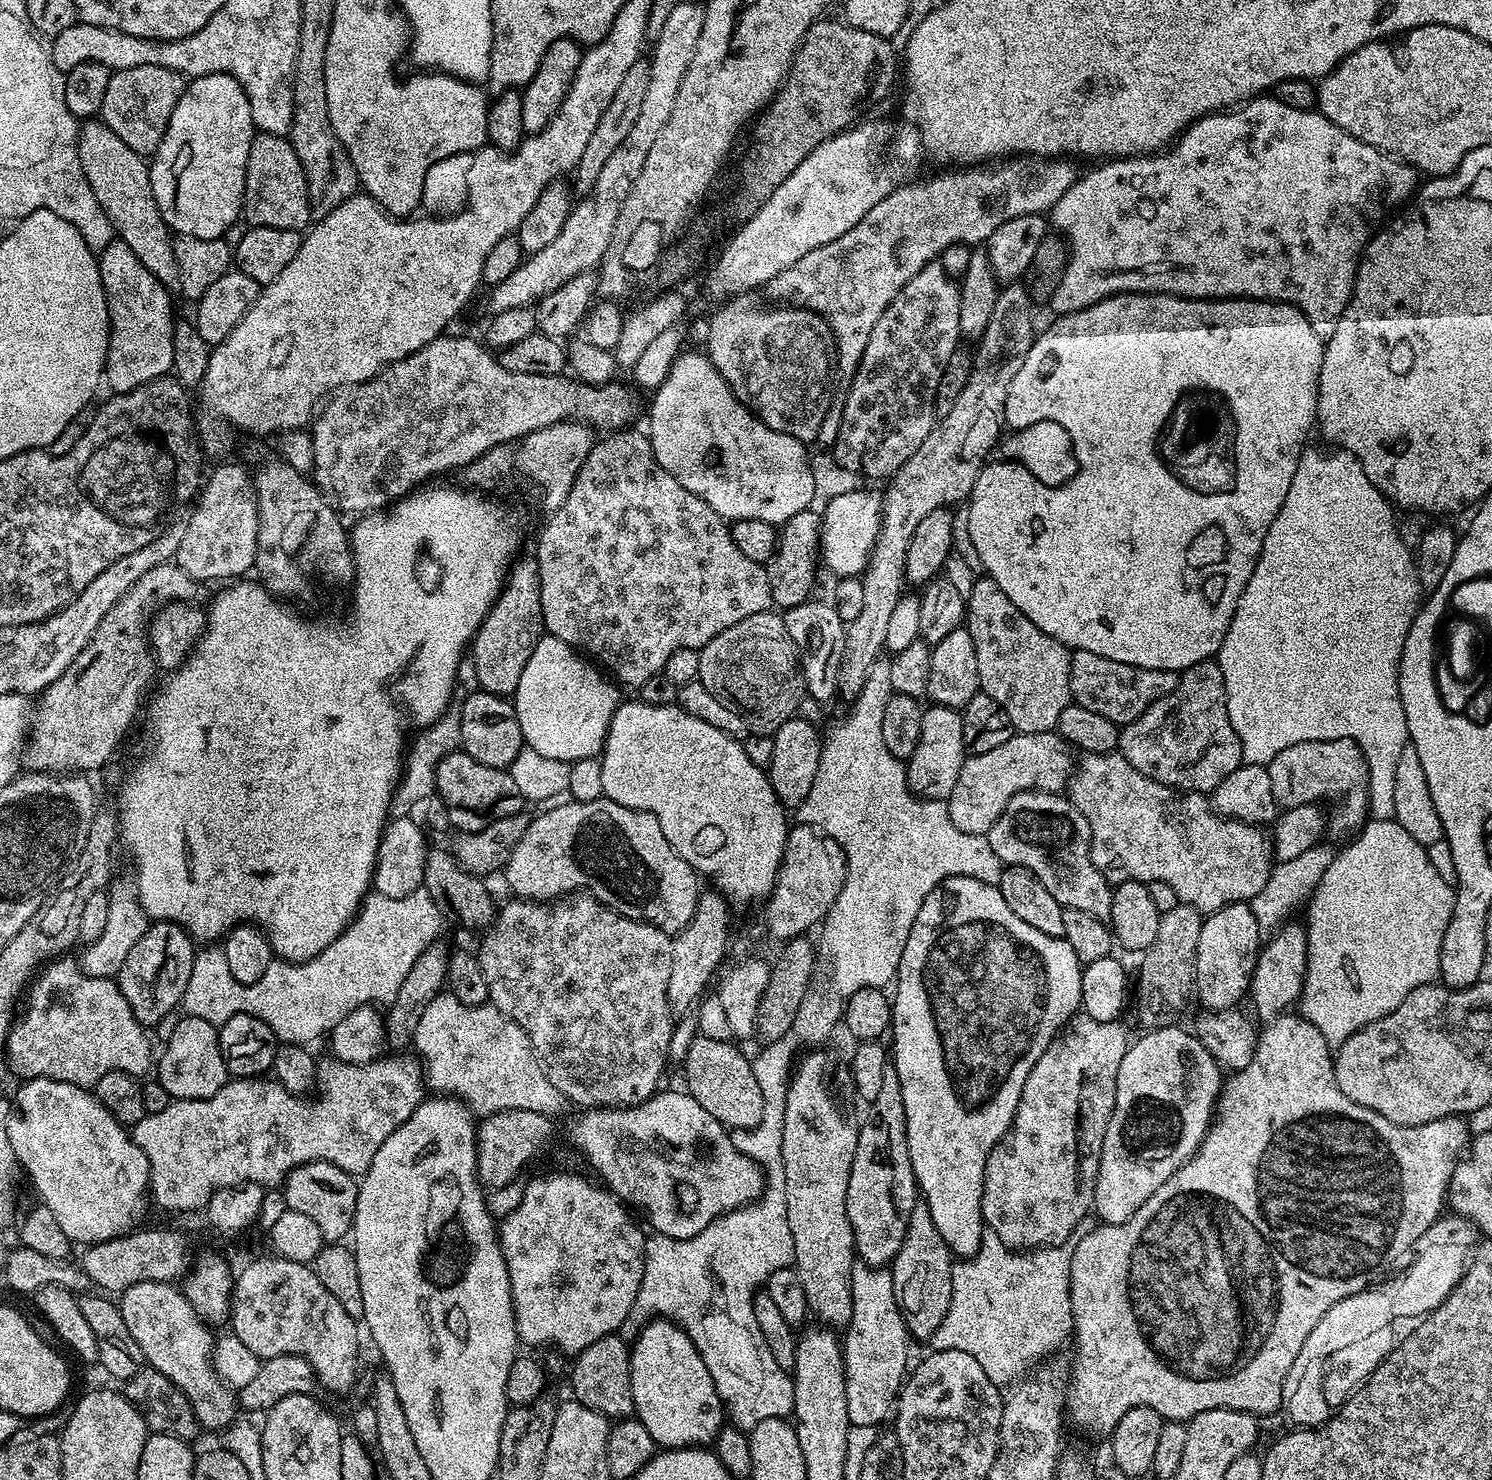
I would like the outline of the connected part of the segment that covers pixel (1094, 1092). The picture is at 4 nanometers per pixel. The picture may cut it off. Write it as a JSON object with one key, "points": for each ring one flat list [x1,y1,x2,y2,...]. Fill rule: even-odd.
{"points":[[1077,1014,1064,1025,1062,1034,1046,1046,1042,1058,1034,1062,1034,1070,1030,1070,1030,1078,1026,1078,1026,1086,1022,1086,1022,1098,1018,1102,1018,1110,1014,1114,1012,1128,1008,1135,996,1145,995,1150,984,1167,984,1185,982,1186,982,1214,987,1231,998,1234,1000,1241,1013,1250,1035,1250,1038,1248,1054,1248,1061,1244,1067,1244,1073,1239,1072,1231,1084,1220,1087,1212,1093,1211,1092,1195,1094,1194,1095,1179,1080,1180,1080,1176,1091,1173,1100,1165,1102,1154,1102,1142,1106,1136,1106,1126,1110,1122,1110,1114,1114,1110,1114,1098,1116,1097,1116,1079,1118,1078,1118,1066,1122,1066,1122,1058,1126,1058,1126,1050,1130,1043,1130,1035,1123,1028,1120,1020,1110,1022,1098,1022,1094,1018,1083,1014]]}

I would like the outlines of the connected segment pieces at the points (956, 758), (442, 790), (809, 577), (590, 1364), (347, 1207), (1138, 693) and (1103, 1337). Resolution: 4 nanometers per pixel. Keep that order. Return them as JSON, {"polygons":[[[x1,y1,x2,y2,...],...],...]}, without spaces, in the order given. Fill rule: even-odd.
{"polygons":[[[925,707,922,734,914,746,914,754,906,761,909,790,921,800,947,801,958,782,958,770,962,770,965,759,961,713,954,708]],[[457,750,438,762,435,795,442,798,448,811,448,823,460,832,477,832,498,818,510,818,525,807,526,799,508,770,482,766,470,754]],[[810,508,794,514,779,529,776,553,768,559,768,581,773,605,777,609,787,610,805,604,813,595,812,587,816,584,816,564,821,563,820,521,822,516,812,513]],[[613,1334,590,1342,586,1350,575,1353,572,1364,571,1395,582,1406,590,1406,598,1414,607,1416,609,1421,629,1419,635,1413,632,1393,632,1353,630,1344,623,1335]],[[319,1160,303,1164,289,1172,284,1177,282,1191,289,1209,298,1214,306,1214,306,1218,318,1226,325,1242,340,1242,352,1231,358,1202,357,1187,357,1181,348,1173,330,1162]],[[1075,650,1070,662,1070,690,1075,703,1094,714,1102,714,1117,726,1133,724,1158,698,1166,698,1180,681,1170,670,1150,670,1130,666,1126,662,1114,662,1102,658,1102,654,1090,654,1090,650]],[[1288,922,1277,929,1269,939,1273,940,1269,944,1267,941,1261,947,1260,957,1256,960,1256,968,1252,971,1250,977,1250,1001,1252,1000,1253,1006,1256,1007,1257,1017,1255,1016,1255,1019,1262,1025,1256,1038,1256,1053,1250,1062,1250,1066,1246,1066,1240,1072,1231,1073,1223,1081,1212,1126,1204,1135,1200,1149,1173,1176,1166,1178,1166,1182,1162,1182,1162,1186,1158,1186,1158,1190,1154,1190,1154,1194,1150,1194,1150,1198,1146,1198,1146,1202,1142,1202,1142,1206,1138,1206,1138,1210,1134,1210,1134,1214,1130,1214,1130,1218,1126,1218,1126,1222,1121,1224,1101,1223,1100,1228,1086,1233,1080,1241,1078,1241,1079,1239,1075,1241,1072,1249,1072,1261,1070,1262,1070,1278,1072,1279,1070,1302,1072,1303,1074,1341,1076,1340,1077,1346,1080,1347,1080,1361,1076,1364,1076,1381,1073,1384,1071,1381,1066,1388,1066,1416,1067,1419,1068,1416,1072,1419,1074,1427,1081,1428,1084,1432,1093,1432,1094,1435,1104,1436,1104,1438,1111,1437,1113,1430,1116,1429,1122,1418,1122,1414,1126,1414,1126,1410,1138,1406,1146,1406,1150,1410,1154,1410,1168,1422,1187,1422,1192,1417,1202,1414,1202,1410,1214,1410,1215,1408,1242,1410,1243,1412,1251,1412,1260,1418,1264,1418,1267,1412,1279,1413,1284,1402,1286,1374,1290,1374,1290,1366,1294,1366,1294,1358,1298,1358,1298,1350,1302,1350,1302,1342,1306,1342,1306,1338,1310,1338,1310,1330,1314,1330,1314,1326,1318,1326,1318,1322,1322,1322,1322,1314,1326,1314,1326,1310,1330,1310,1330,1306,1342,1302,1342,1298,1350,1298,1354,1294,1373,1287,1379,1281,1376,1280,1379,1276,1386,1275,1408,1251,1411,1253,1415,1249,1419,1236,1425,1234,1431,1224,1439,1219,1445,1211,1448,1199,1448,1183,1452,1181,1452,1171,1456,1169,1462,1153,1470,1144,1468,1128,1463,1124,1465,1121,1458,1116,1447,1116,1445,1120,1426,1122,1422,1126,1398,1126,1394,1122,1382,1118,1382,1114,1378,1114,1374,1110,1366,1110,1366,1106,1358,1106,1358,1102,1350,1102,1350,1098,1346,1098,1346,1094,1342,1094,1342,1090,1336,1081,1333,1049,1328,1047,1326,1038,1322,1038,1322,1034,1318,1034,1318,1030,1311,1022,1293,1011,1294,1005,1300,999,1300,991,1304,985,1304,971,1308,961,1308,933,1303,923,1294,923]]]}

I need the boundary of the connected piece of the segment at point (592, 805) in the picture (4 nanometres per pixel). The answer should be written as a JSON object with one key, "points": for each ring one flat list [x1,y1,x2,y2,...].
{"points":[[601,798,596,801,582,802,572,800,568,804,560,804,557,808,548,806,541,816,532,816,526,826,526,834,522,834,522,842,518,842,518,846,514,846,514,854,510,854,507,864,502,869,502,876,508,879,508,888,517,897,533,902,551,902,557,898,563,897,565,894,575,893,577,890,583,890,587,895,600,904,604,904,607,908,613,908,615,912,621,916,629,916,631,920,641,920,647,924,658,926,658,930,669,934,681,932,690,922,690,918,696,909,696,903,702,891,702,885,699,884,698,873,695,868,684,861,680,855,674,850,674,846,670,846,670,842,666,842,666,834,662,834,662,826,658,826,658,818,654,818,654,814,643,812,642,810,634,810,622,806,618,802,607,798]]}

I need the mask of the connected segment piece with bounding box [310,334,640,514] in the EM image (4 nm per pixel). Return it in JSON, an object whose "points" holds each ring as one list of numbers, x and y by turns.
{"points":[[451,334,434,338,434,342,422,346,422,350,414,350,414,354,387,364,374,378,337,391,323,405,325,408,321,407,315,413,310,424,313,442,310,476,316,489,324,493,337,512,367,514,383,510,400,497,407,496,412,489,439,477,436,476,439,472,448,472,451,468,462,470,494,446,511,444,534,430,563,420,583,422,596,430,627,429,640,408,635,387,627,388,619,382,584,384,568,374,518,374,506,370,506,366,502,366,479,339,476,340]]}

